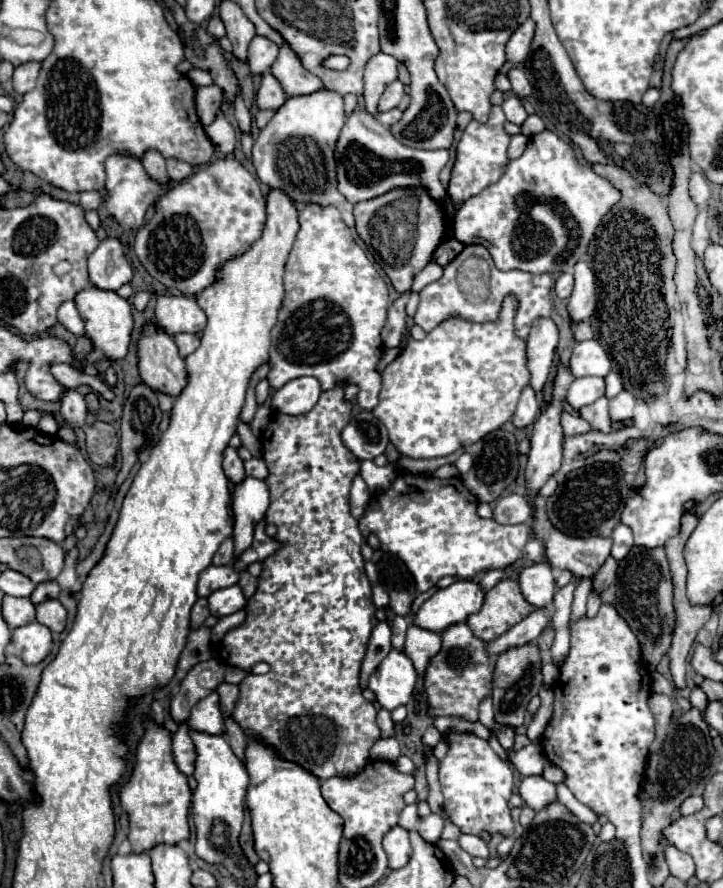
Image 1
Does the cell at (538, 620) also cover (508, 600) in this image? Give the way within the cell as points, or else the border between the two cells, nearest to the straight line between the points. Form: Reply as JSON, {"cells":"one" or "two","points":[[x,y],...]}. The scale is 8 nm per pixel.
{"cells":"two","points":[[487,644],[490,641],[495,641],[498,637],[504,636],[504,633],[507,633],[514,625],[528,617],[535,608]]}

